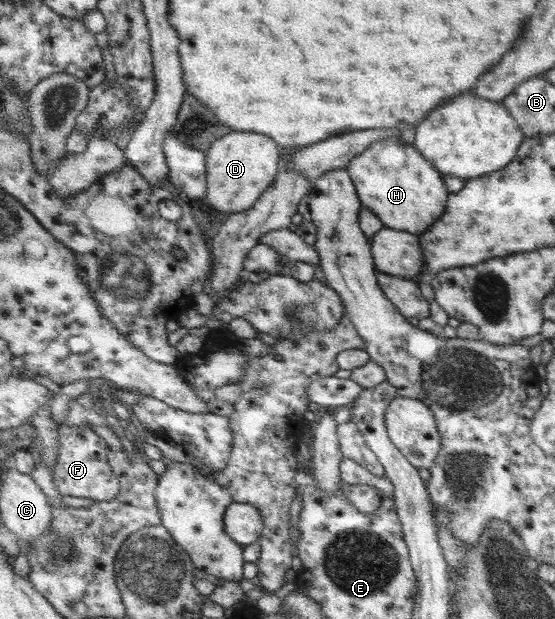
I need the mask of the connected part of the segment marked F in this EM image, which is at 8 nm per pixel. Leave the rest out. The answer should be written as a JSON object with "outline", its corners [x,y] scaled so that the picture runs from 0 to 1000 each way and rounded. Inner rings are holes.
{"outline":[[[114,685],[106,690],[110,724],[97,759],[97,779],[112,801],[168,806],[171,811],[204,809],[214,803],[220,788],[216,772],[196,751],[202,722],[166,688],[132,690]]]}

